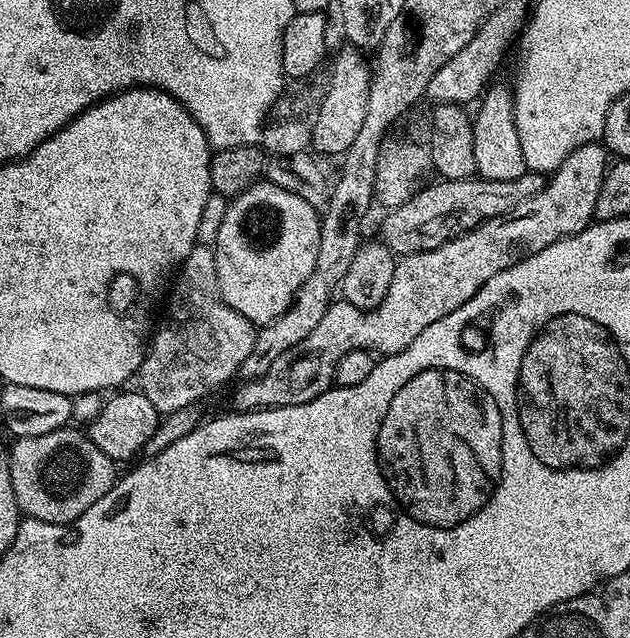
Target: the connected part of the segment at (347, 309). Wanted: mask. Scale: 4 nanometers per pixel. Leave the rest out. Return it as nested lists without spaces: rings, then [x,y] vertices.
[[[601,142],[582,145],[547,178],[546,187],[540,189],[540,193],[536,193],[536,197],[528,197],[528,201],[520,201],[520,205],[516,205],[516,209],[504,213],[504,217],[492,217],[487,223],[481,223],[476,229],[455,239],[450,239],[444,245],[431,251],[401,256],[394,265],[392,285],[388,289],[384,301],[380,301],[378,307],[372,308],[371,311],[362,311],[356,305],[345,301],[331,303],[328,313],[324,313],[320,325],[316,325],[316,329],[312,329],[312,333],[308,333],[308,337],[304,337],[304,341],[300,341],[300,345],[292,345],[292,349],[280,353],[280,357],[276,357],[276,361],[272,361],[268,373],[264,373],[258,379],[239,382],[239,387],[234,391],[233,410],[241,413],[243,411],[261,411],[271,407],[304,405],[335,386],[336,365],[340,365],[340,357],[344,357],[344,353],[369,351],[385,357],[408,349],[408,345],[412,345],[412,341],[416,341],[416,337],[420,337],[420,333],[424,333],[424,329],[428,329],[428,325],[432,325],[432,321],[440,321],[440,317],[448,317],[448,313],[460,309],[460,305],[464,305],[464,301],[471,299],[487,281],[496,277],[496,273],[500,273],[504,269],[524,261],[532,253],[540,253],[540,249],[548,249],[548,245],[556,245],[556,241],[560,241],[564,237],[572,237],[590,226],[595,218],[596,201],[607,170],[608,152],[605,146]]]

